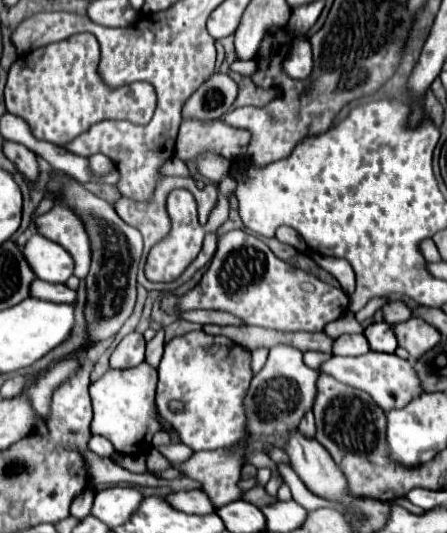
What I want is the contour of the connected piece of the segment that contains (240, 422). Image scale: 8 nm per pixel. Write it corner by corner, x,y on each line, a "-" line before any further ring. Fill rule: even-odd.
203,330
187,332
183,336
173,338
165,344
165,354
157,368
159,384
157,384
157,410
161,418
165,418
181,436
181,442
191,450
217,450
237,444
245,436
245,410
243,398
247,394
249,382
253,378
251,370
251,352
237,342
231,342
225,336
209,336
-
181,400
185,404
183,412
171,412
169,402

